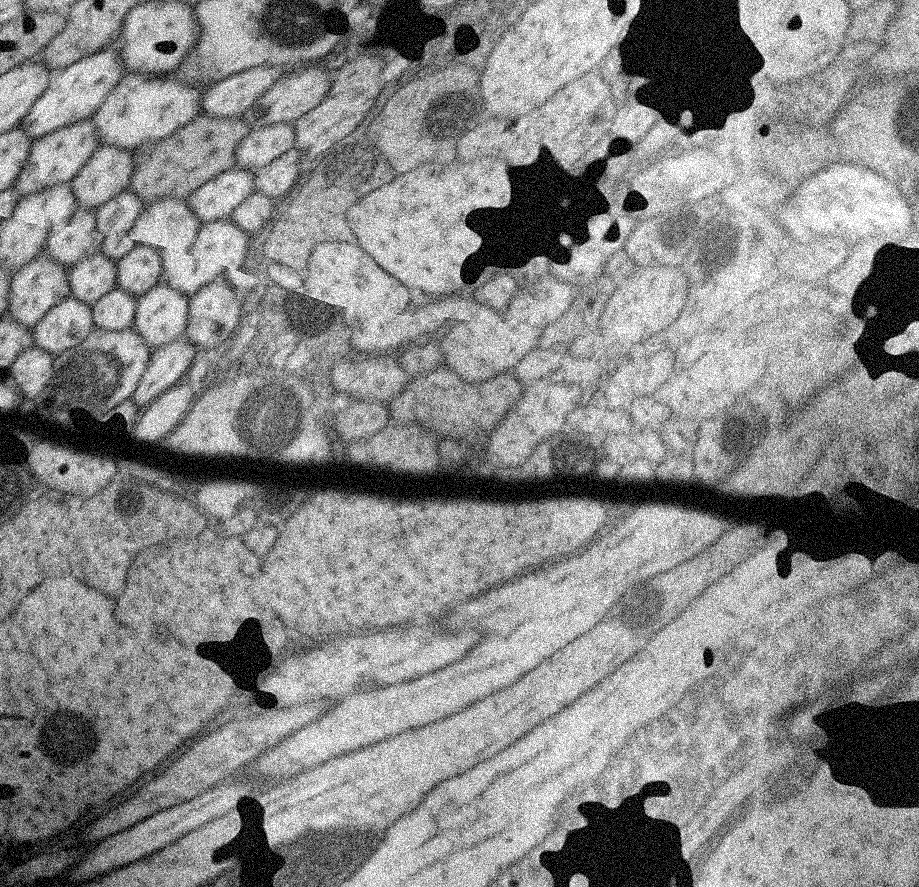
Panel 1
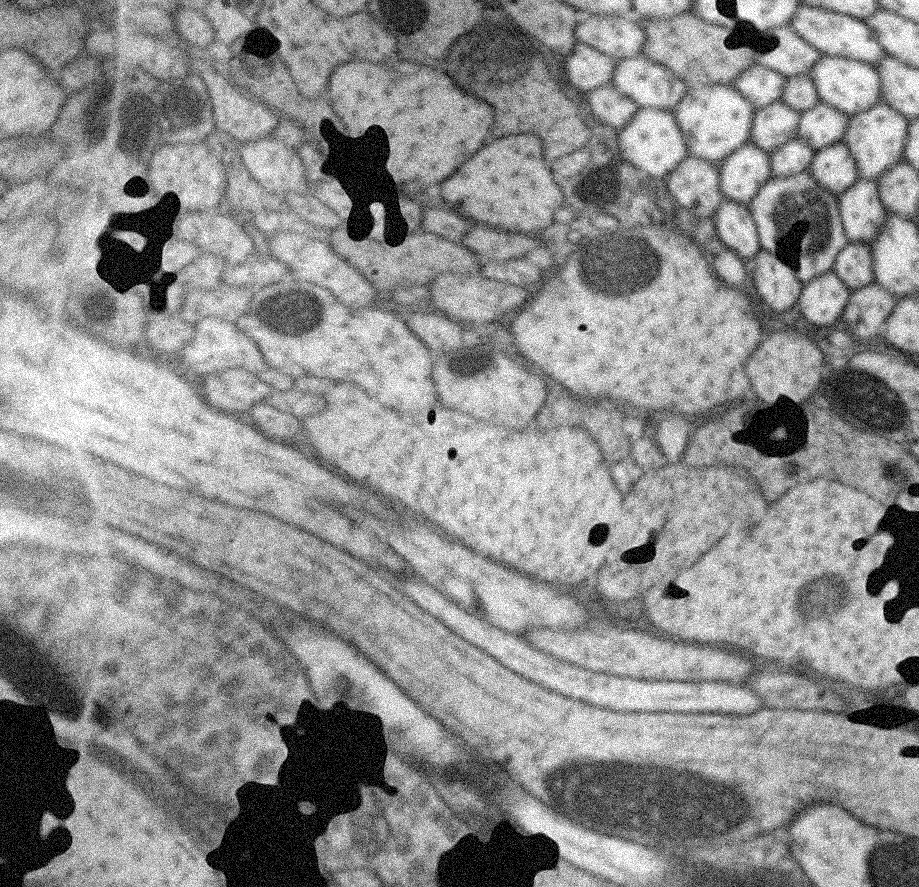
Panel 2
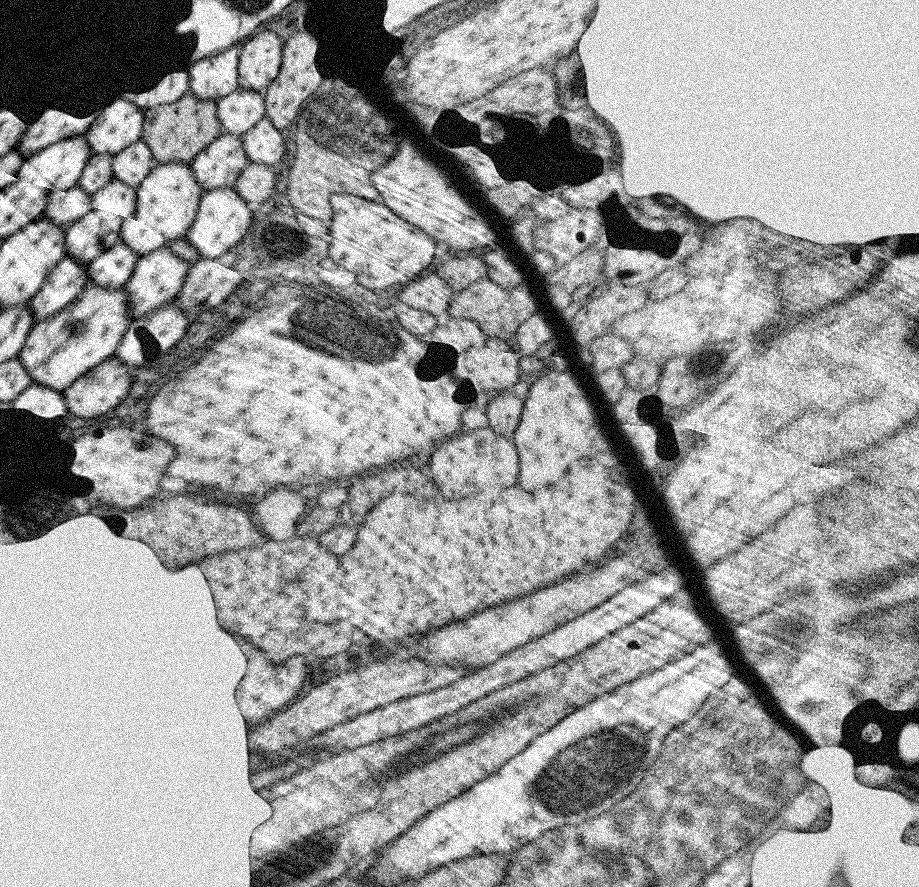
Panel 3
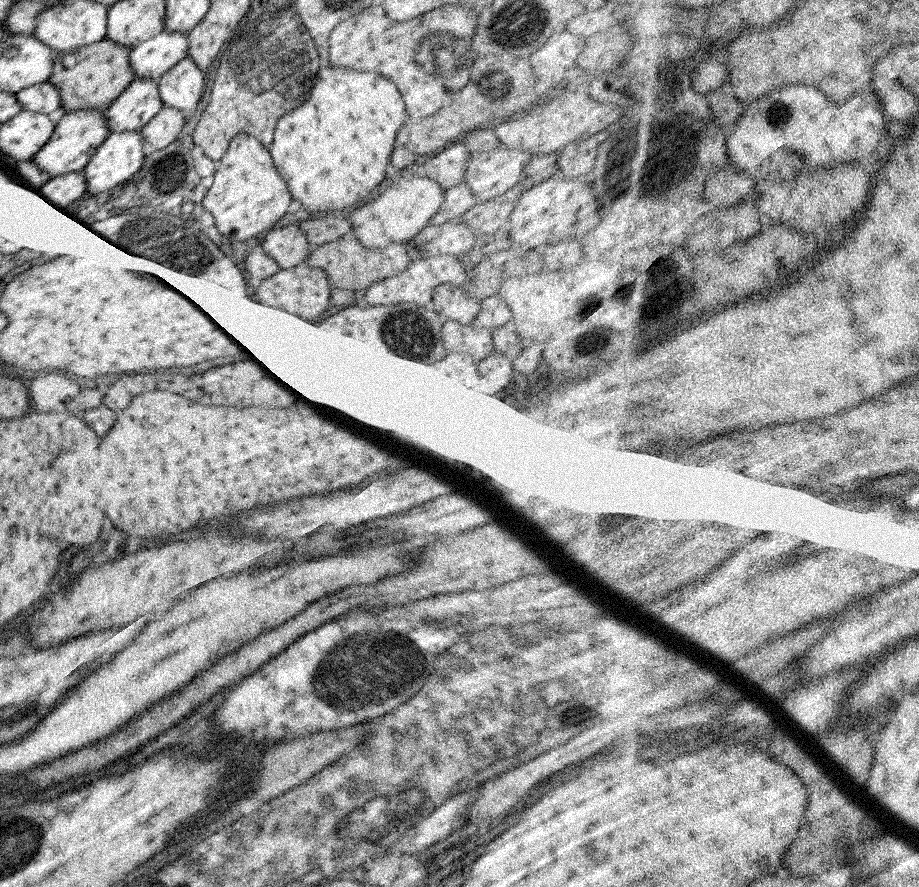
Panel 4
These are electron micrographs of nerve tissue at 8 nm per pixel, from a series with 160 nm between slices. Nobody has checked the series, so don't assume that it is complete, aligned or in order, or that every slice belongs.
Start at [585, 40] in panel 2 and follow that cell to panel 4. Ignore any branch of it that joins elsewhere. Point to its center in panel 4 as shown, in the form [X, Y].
[155, 59]

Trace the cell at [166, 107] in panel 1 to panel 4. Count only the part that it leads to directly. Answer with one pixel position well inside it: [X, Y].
[71, 25]

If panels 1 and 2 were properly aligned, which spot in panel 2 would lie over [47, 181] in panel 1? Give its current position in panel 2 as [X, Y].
[824, 40]

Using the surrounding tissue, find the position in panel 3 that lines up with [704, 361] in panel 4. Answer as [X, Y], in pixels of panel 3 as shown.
[818, 356]

